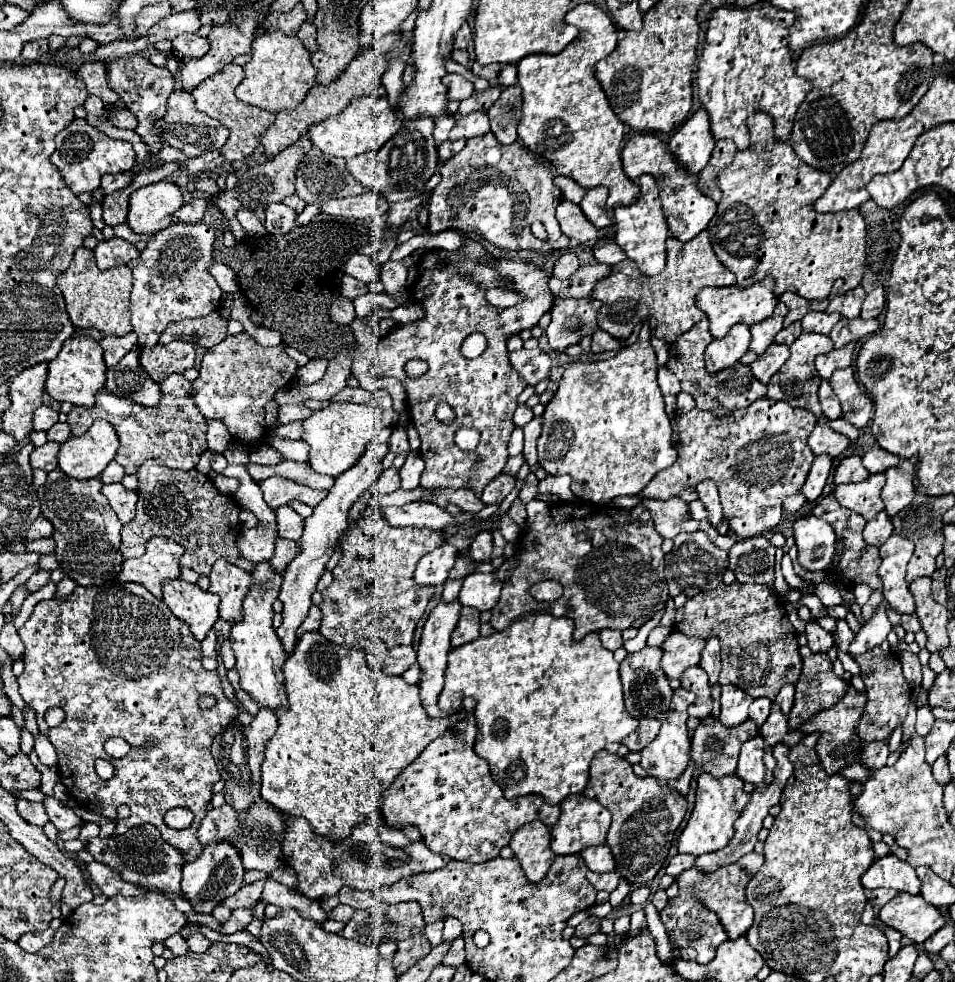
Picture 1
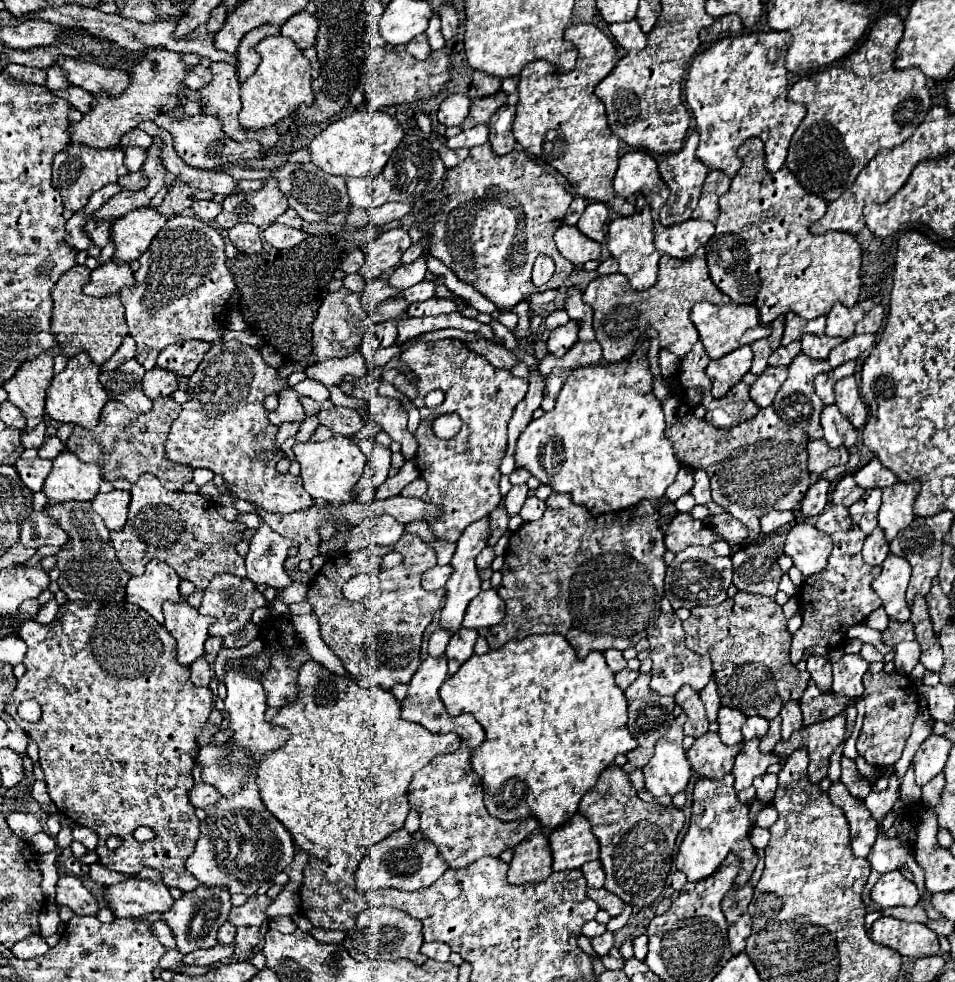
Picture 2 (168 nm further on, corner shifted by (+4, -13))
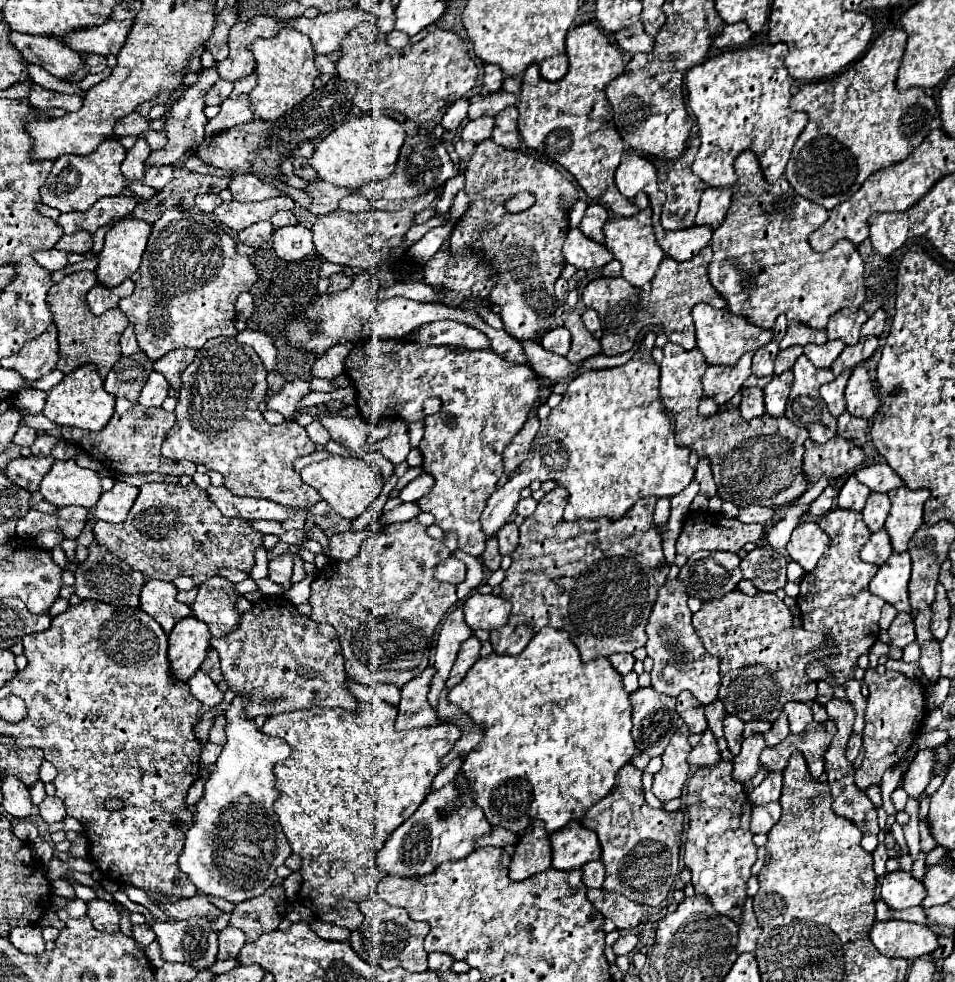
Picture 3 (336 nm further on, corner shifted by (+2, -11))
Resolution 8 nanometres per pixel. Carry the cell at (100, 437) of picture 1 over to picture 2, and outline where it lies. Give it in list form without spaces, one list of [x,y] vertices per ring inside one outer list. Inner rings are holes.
[[[64,450],[56,456],[42,492],[52,504],[64,504],[68,500],[90,502],[98,494],[100,480],[102,470],[98,464],[84,464],[76,454]]]

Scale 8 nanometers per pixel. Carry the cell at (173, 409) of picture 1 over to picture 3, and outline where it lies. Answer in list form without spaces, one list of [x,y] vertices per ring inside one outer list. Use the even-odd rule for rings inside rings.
[[[116,398],[114,414],[112,414],[110,422],[100,432],[88,432],[88,430],[72,428],[72,426],[62,426],[60,434],[62,434],[62,440],[78,444],[82,452],[100,460],[104,466],[108,466],[112,472],[118,472],[118,474],[136,476],[136,474],[160,472],[164,476],[168,476],[168,474],[172,474],[172,476],[182,476],[182,474],[194,476],[196,464],[186,462],[186,460],[174,462],[174,460],[162,458],[162,454],[160,454],[162,440],[164,440],[164,436],[168,434],[168,430],[172,428],[174,422],[176,422],[174,412],[168,412],[164,408],[150,410],[142,404],[128,402],[126,398]]]

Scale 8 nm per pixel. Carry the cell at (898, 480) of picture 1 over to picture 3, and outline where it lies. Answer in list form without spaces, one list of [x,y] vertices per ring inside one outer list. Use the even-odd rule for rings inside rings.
[[[900,486],[896,490],[890,490],[888,498],[892,502],[892,508],[886,518],[884,528],[890,534],[892,548],[896,552],[904,552],[910,536],[924,522],[922,510],[924,510],[924,502],[930,498],[930,490],[926,488],[910,490],[906,486]]]

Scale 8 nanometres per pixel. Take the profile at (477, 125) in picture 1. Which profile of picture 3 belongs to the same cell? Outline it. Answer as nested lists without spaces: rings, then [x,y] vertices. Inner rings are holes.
[[[482,116],[476,120],[470,120],[464,128],[462,128],[462,140],[464,142],[482,142],[486,138],[490,138],[492,134],[492,126],[494,126],[494,118],[490,116]]]

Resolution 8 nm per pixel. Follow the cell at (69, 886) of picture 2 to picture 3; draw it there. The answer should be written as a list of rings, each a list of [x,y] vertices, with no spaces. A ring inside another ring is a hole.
[[[100,898],[88,900],[86,904],[88,904],[88,916],[92,918],[92,924],[96,926],[96,930],[100,930],[100,932],[116,932],[118,930],[120,916],[118,916],[114,904],[100,900]]]

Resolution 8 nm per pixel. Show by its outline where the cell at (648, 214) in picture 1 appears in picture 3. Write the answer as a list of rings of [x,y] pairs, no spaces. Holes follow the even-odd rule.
[[[640,210],[638,214],[630,216],[630,218],[618,218],[612,220],[604,226],[604,236],[606,236],[606,248],[614,254],[616,260],[620,260],[622,264],[622,276],[636,288],[650,292],[650,284],[652,278],[656,276],[656,270],[664,258],[664,252],[660,250],[660,246],[656,244],[654,238],[654,230],[652,230],[652,210]]]

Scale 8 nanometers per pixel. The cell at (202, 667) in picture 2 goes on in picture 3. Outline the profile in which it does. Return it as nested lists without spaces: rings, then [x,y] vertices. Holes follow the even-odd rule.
[[[198,670],[188,680],[188,684],[190,684],[190,692],[202,702],[202,712],[200,714],[204,714],[206,710],[218,706],[222,702],[222,698],[224,698],[224,694],[220,692],[220,688],[210,680],[210,676],[204,670]]]

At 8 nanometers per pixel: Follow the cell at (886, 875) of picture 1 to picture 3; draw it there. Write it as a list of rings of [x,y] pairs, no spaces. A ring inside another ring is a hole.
[[[898,870],[898,872],[888,872],[882,878],[880,896],[894,910],[902,910],[910,906],[920,906],[926,896],[926,890],[922,882],[916,880],[910,872]]]

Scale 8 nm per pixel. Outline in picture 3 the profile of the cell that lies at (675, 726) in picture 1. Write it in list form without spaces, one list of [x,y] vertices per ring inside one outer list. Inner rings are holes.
[[[682,726],[670,740],[670,744],[666,746],[664,754],[662,754],[662,768],[660,772],[654,774],[654,784],[652,784],[652,792],[658,800],[662,802],[670,802],[672,798],[678,798],[682,794],[684,782],[688,778],[690,766],[686,762],[688,752],[692,750],[690,742],[688,742],[688,728]]]

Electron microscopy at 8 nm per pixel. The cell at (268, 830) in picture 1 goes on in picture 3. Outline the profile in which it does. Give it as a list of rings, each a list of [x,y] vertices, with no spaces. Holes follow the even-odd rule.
[[[236,694],[232,700],[228,712],[226,712],[226,742],[220,758],[216,760],[214,772],[210,772],[210,778],[204,786],[204,796],[194,806],[194,824],[186,832],[186,844],[184,852],[178,858],[178,868],[190,878],[190,882],[202,892],[220,896],[230,902],[244,902],[250,898],[256,898],[264,894],[268,886],[276,880],[276,868],[286,862],[286,858],[292,854],[290,844],[282,832],[282,826],[278,822],[278,816],[272,808],[274,800],[278,798],[274,790],[274,764],[288,758],[290,746],[284,738],[262,734],[262,730],[256,726],[254,718],[246,716],[244,704],[250,702],[250,694]]]

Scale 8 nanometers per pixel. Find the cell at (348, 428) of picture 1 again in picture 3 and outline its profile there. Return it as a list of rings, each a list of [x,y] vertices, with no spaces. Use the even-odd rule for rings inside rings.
[[[336,454],[306,466],[300,472],[300,476],[302,476],[302,482],[316,488],[320,498],[326,500],[334,508],[334,512],[338,512],[342,518],[358,518],[384,486],[378,468],[366,464],[364,460],[350,458],[350,456],[336,456]]]

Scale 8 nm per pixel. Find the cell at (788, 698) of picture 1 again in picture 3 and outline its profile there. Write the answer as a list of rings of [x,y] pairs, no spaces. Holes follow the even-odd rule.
[[[788,702],[784,706],[784,714],[790,720],[790,732],[792,734],[800,734],[810,722],[812,722],[812,712],[810,712],[810,704],[802,704],[802,702]]]

